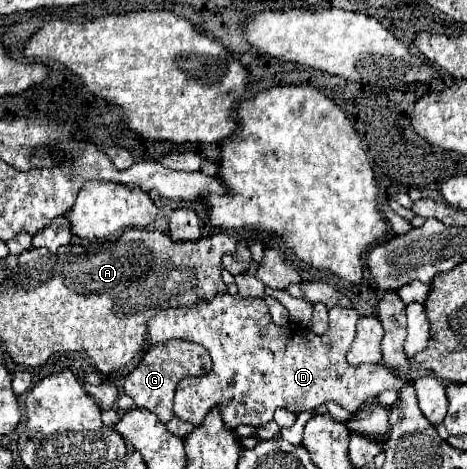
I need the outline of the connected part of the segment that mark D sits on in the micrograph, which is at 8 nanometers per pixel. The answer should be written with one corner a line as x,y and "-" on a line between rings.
218,293
210,303
202,303
196,307
174,307
174,309
170,307
156,313
148,321
148,333
150,333
150,345
166,343
170,339
184,339
204,345
212,355
214,367
208,375
182,379
178,383
176,403
174,403
176,417
198,427
204,415
208,413
208,409
216,405
220,409
226,427
236,429
238,425
254,425
254,427
266,425
268,421
272,421
274,411
280,407
292,413
302,413
302,411
312,411
326,401
334,401
346,411
354,413
364,401
376,397
378,393
404,387
404,379
388,371
384,365
360,365
360,367
348,365
346,353
354,341
356,323
358,323
358,315
354,309
332,307
330,329
326,335
318,337
308,327
302,325
294,325
294,323
288,323
284,327
274,325
264,299
246,299
240,295

